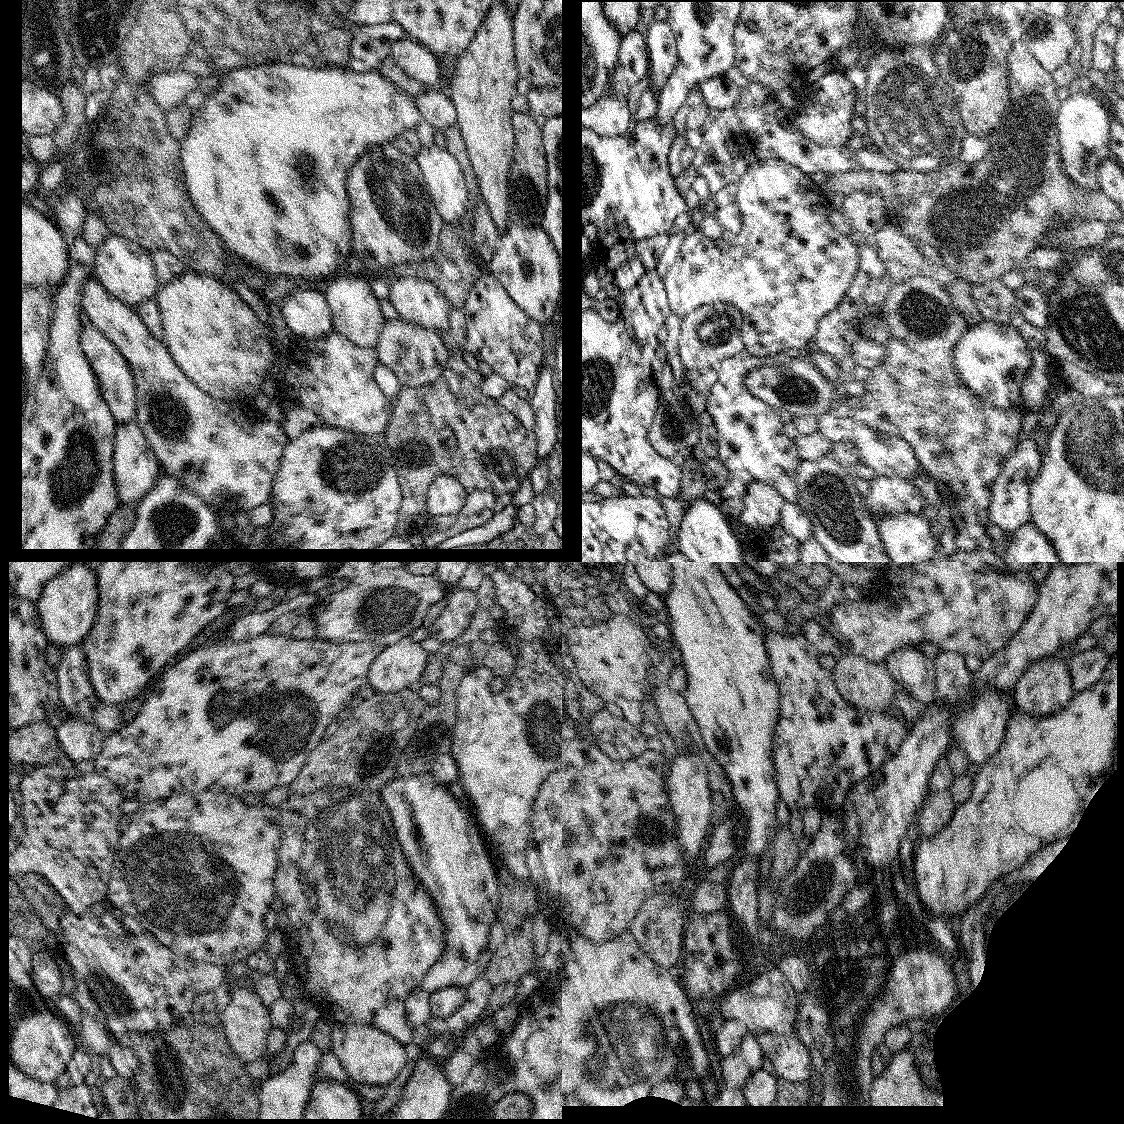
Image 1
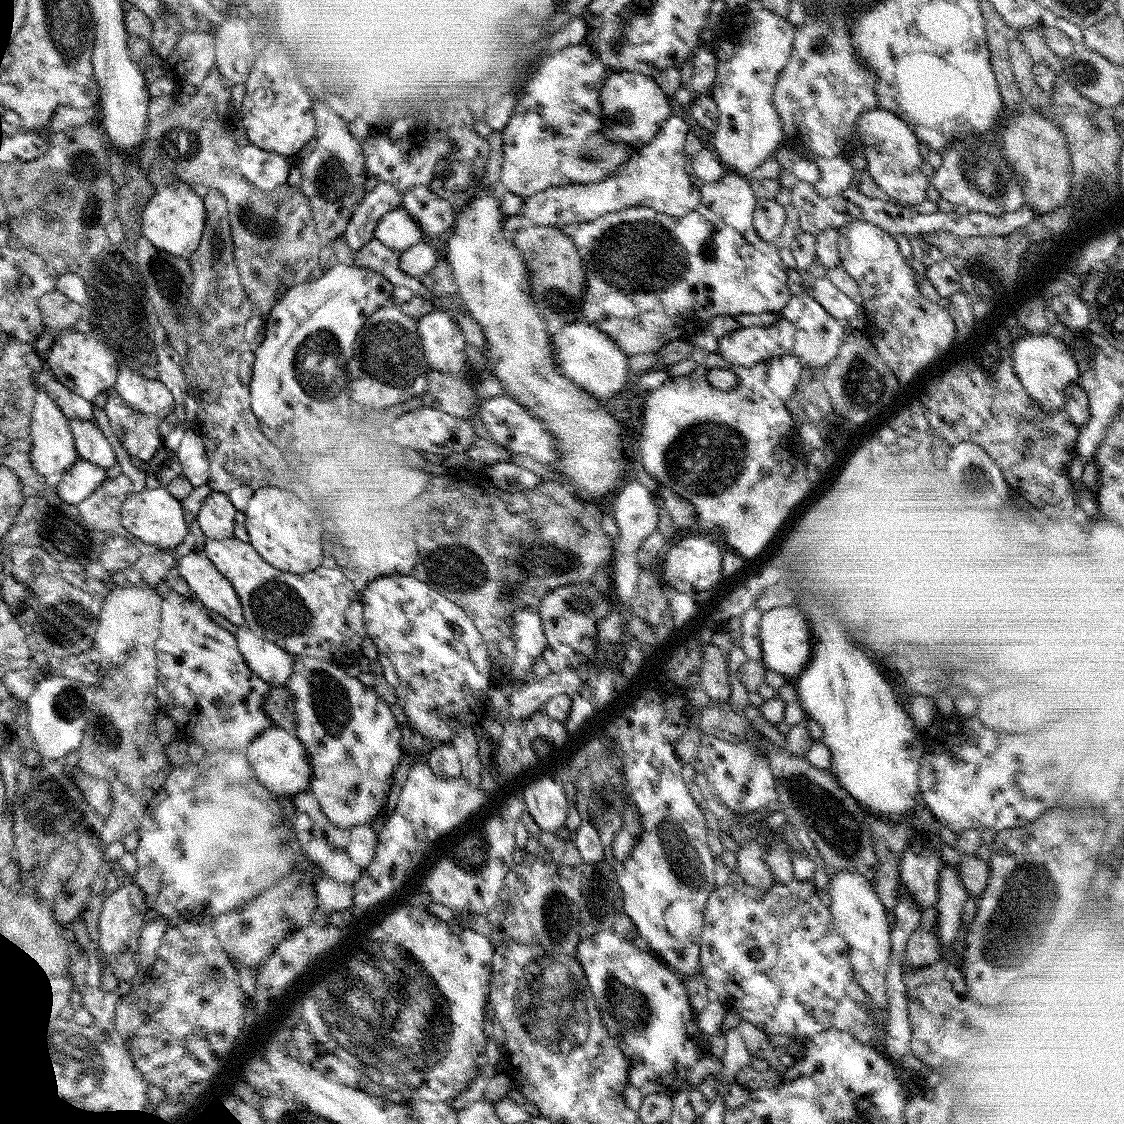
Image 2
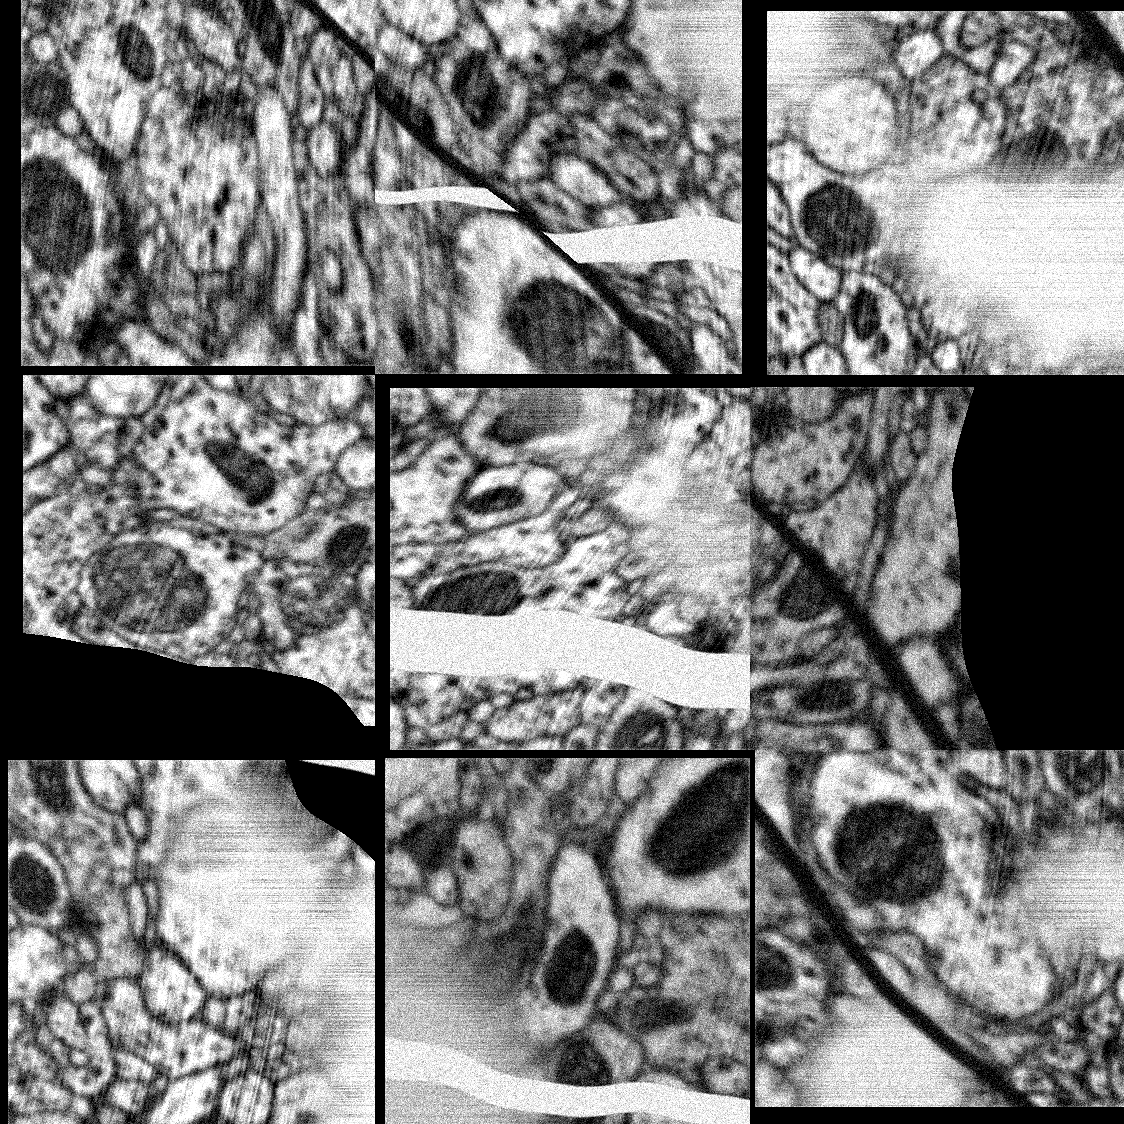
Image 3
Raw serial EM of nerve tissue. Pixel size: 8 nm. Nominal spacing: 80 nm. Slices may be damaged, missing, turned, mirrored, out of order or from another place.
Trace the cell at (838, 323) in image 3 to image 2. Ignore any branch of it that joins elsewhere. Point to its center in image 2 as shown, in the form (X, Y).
(279, 704)

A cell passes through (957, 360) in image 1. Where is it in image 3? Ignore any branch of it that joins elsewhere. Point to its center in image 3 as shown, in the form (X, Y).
(109, 773)

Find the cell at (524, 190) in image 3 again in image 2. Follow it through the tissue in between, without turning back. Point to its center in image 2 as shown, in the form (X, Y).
(373, 255)

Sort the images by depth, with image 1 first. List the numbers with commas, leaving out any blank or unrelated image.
1, 2, 3

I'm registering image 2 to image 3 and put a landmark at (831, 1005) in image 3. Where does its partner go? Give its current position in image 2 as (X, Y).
(633, 626)

